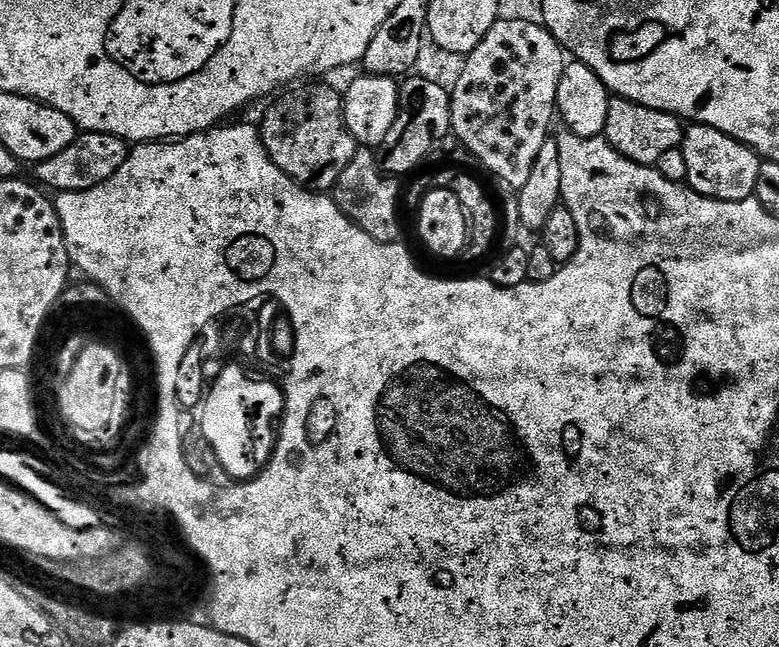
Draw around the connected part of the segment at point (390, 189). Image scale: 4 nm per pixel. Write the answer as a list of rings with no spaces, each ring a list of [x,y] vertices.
[[[364,146],[356,151],[350,166],[342,170],[334,189],[334,199],[345,216],[352,220],[370,238],[383,244],[395,244],[400,236],[400,184],[397,177],[384,171],[381,161],[371,147]]]

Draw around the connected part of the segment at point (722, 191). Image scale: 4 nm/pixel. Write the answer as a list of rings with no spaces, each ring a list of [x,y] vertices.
[[[693,123],[687,125],[682,147],[686,154],[686,184],[697,194],[722,202],[738,202],[755,197],[762,163],[759,152],[722,134],[722,130]]]

